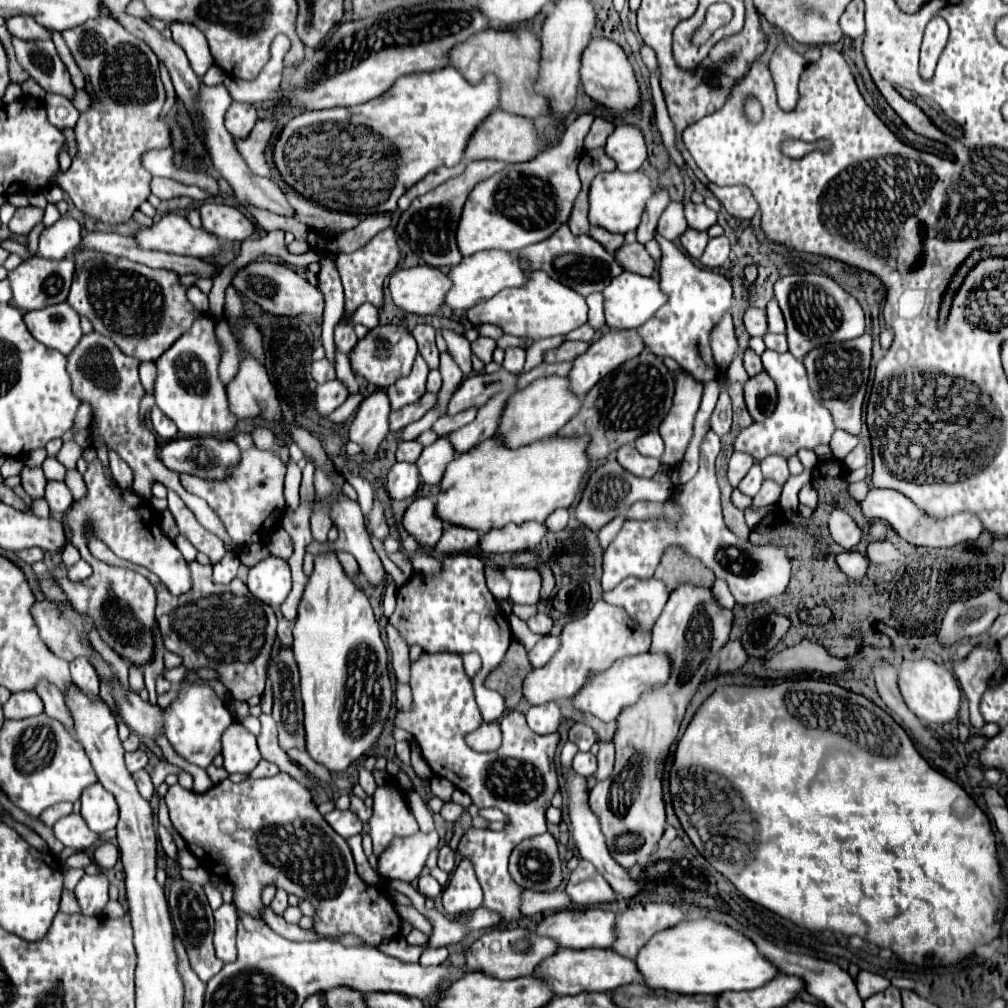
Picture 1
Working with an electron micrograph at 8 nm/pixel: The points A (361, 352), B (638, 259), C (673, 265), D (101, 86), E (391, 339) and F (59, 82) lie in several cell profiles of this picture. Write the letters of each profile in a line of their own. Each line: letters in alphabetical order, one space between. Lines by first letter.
A E
B
C
D
F

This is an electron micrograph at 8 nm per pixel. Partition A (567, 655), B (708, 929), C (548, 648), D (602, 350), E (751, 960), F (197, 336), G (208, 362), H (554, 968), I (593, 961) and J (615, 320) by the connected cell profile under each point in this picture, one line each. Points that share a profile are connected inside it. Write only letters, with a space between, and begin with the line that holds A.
A
B E
C
D
F G
H I
J

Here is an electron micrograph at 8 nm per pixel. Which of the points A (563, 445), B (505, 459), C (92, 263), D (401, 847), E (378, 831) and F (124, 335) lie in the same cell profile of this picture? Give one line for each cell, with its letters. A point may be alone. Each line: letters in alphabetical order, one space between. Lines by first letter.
A B
C F
D
E

